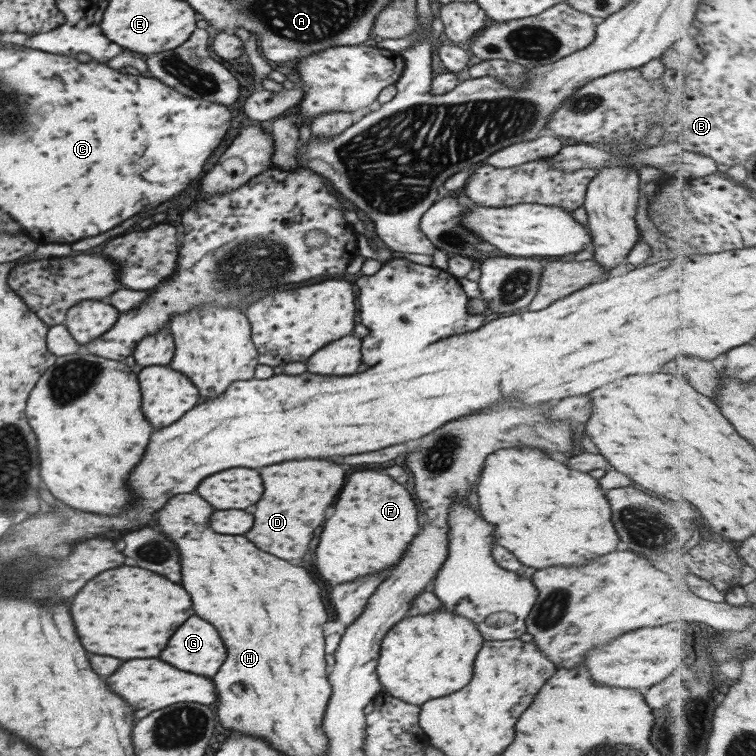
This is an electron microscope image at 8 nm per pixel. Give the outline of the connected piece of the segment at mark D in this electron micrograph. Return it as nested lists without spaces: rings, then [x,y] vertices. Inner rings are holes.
[[[293,460],[293,462],[283,462],[283,464],[261,468],[259,474],[263,480],[263,496],[255,504],[255,512],[253,512],[255,524],[245,532],[245,538],[253,542],[259,550],[269,552],[277,558],[299,560],[307,550],[307,544],[313,536],[315,526],[323,522],[323,510],[327,510],[333,504],[337,492],[343,486],[345,466],[337,466],[327,460]]]

